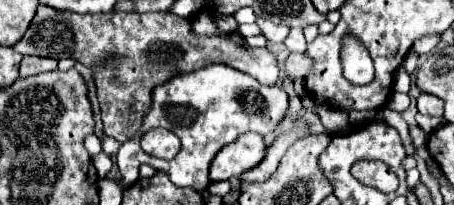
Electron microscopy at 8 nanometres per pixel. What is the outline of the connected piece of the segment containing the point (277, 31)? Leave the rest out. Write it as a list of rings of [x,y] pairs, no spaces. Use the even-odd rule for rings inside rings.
[[[258,17],[256,25],[262,29],[264,37],[268,41],[272,41],[272,43],[284,43],[284,39],[288,37],[288,31],[290,31],[286,25],[276,25],[276,23],[272,23],[272,21],[264,19],[264,17]]]

